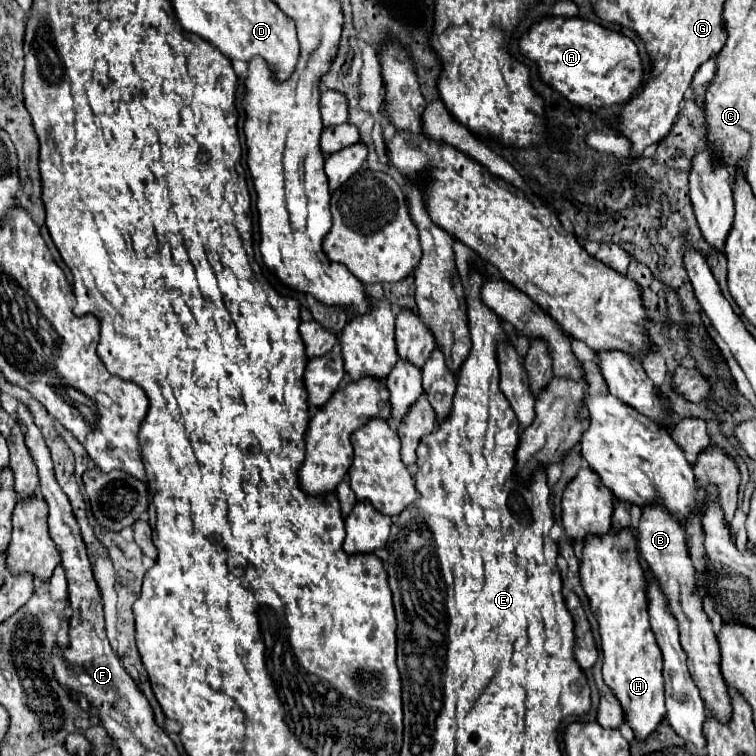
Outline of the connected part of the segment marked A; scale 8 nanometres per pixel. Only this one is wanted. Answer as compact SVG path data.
M556 17L536 23L520 39L520 51L538 63L542 81L582 107L624 105L638 93L636 89L644 81L638 45L630 37L582 17Z

